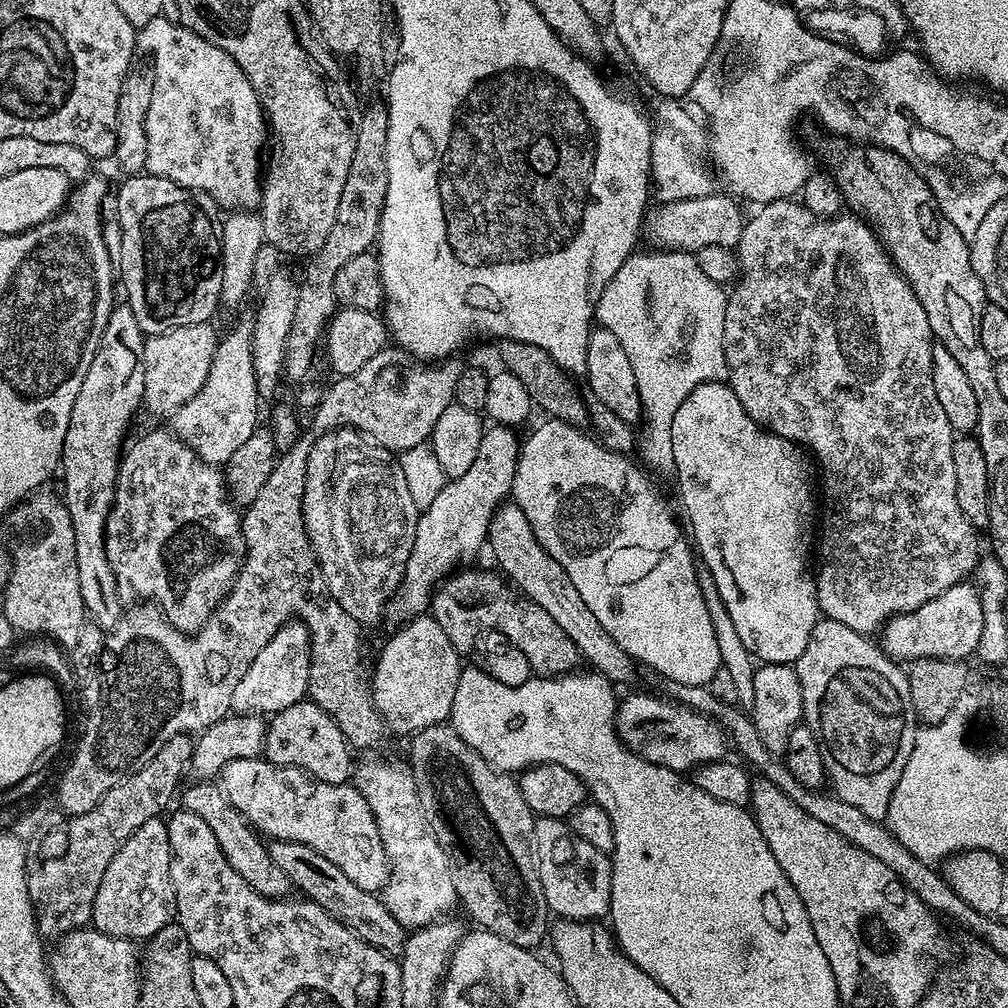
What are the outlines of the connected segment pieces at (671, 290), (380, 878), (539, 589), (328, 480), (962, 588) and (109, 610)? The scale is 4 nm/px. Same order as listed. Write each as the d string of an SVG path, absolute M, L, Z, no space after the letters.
M651 250L645 256L633 254L628 261L610 278L602 298L596 304L595 319L599 327L610 330L622 342L626 358L634 370L634 382L640 384L640 401L644 406L646 419L642 424L642 452L656 468L672 464L672 423L678 406L700 384L719 384L727 381L728 367L724 353L724 323L728 297L725 289L716 284L698 266L691 252Z
M263 758L232 760L220 772L218 783L261 837L289 840L318 850L354 886L362 886L367 892L379 893L388 881L388 855L376 819L366 798L351 783L322 782L301 768L278 766Z
M505 502L497 508L488 527L486 544L489 549L492 547L492 556L497 564L495 567L527 599L542 606L542 610L546 610L546 614L550 614L550 618L554 618L554 622L562 626L562 634L566 634L566 638L574 642L581 657L592 663L589 665L592 665L616 686L628 684L635 678L636 671L638 671L636 661L630 654L626 654L626 650L622 650L622 646L618 646L618 642L614 642L614 638L610 638L610 634L606 634L598 618L594 618L590 606L582 602L582 594L578 594L578 586L572 579L572 575L565 570L553 553L547 552L540 545L530 522L526 522L526 514L516 503Z
M337 428L330 432L317 435L314 443L308 450L308 465L306 466L306 490L304 491L304 525L308 531L308 537L312 543L312 549L316 555L316 561L320 564L320 569L324 575L324 581L328 587L328 593L354 618L361 626L372 624L376 619L384 616L384 606L389 598L396 593L396 588L402 582L406 562L410 558L410 550L414 550L414 534L418 530L421 509L417 508L414 497L410 495L410 486L406 486L406 474L402 474L402 466L397 453L387 452L379 444L373 442L365 433L351 428Z
M965 582L950 586L938 598L926 602L920 608L907 610L896 616L878 637L885 656L897 662L911 662L924 658L967 661L976 656L976 647L983 628L982 602L975 583Z
M128 304L113 305L98 350L74 400L61 456L62 499L74 525L79 589L87 617L103 632L114 629L124 612L120 606L119 584L105 552L104 530L116 491L124 436L143 405L145 372L137 351L143 347L145 339Z

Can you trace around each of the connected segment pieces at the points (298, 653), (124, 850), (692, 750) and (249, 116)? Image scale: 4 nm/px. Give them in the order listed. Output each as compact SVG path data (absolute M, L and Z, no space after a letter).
M299 622L283 624L278 634L274 634L274 638L258 650L258 658L254 658L254 662L250 662L250 670L242 674L242 682L234 686L232 712L263 717L264 712L275 714L286 710L286 706L294 706L294 702L308 696L311 665L312 646L308 627Z
M157 818L150 822L142 822L126 842L110 858L110 866L106 866L106 874L102 874L102 882L98 886L98 894L94 894L94 910L91 927L102 934L110 934L114 938L122 938L133 942L147 942L152 939L162 926L173 923L176 914L174 898L174 882L170 882L170 834L167 823Z
M636 692L625 700L623 697L616 705L616 732L620 741L646 762L681 774L725 759L724 751L730 748L730 740L725 729L713 717L712 720L684 704L671 704L648 692Z
M154 18L154 22L146 22L144 28L136 33L136 42L141 49L148 48L152 55L152 69L150 75L152 78L152 93L150 94L150 110L146 114L146 162L147 171L153 176L170 178L170 182L178 182L178 186L190 188L194 192L205 192L210 198L214 198L216 203L224 210L252 210L259 205L260 193L262 191L262 164L260 168L260 151L264 148L264 143L270 140L270 125L266 119L264 107L260 104L260 96L250 86L246 74L241 70L236 62L218 46L206 42L196 32L176 20L167 20L166 18Z

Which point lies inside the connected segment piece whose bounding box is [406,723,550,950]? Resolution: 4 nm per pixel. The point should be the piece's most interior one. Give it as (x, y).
(478, 814)

